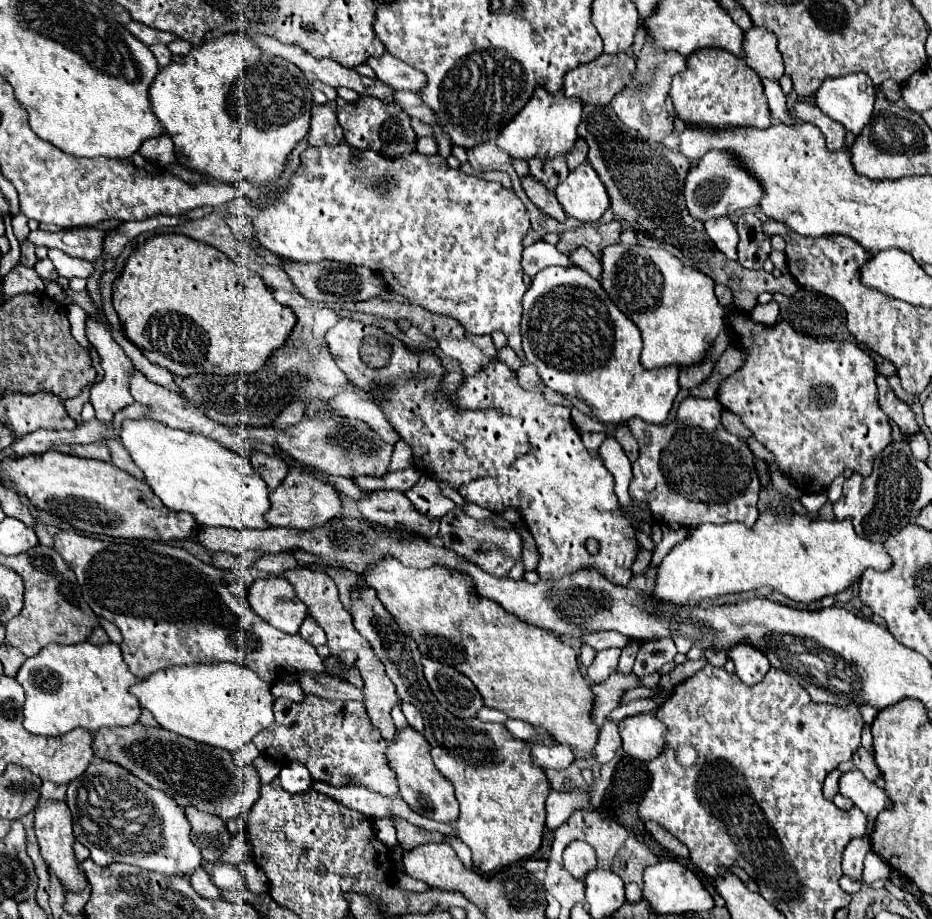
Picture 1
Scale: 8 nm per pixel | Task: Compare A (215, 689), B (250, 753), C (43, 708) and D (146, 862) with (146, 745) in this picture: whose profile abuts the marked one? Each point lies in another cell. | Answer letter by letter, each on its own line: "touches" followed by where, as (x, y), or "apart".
A: touches (193, 739)
B: touches (238, 764)
C: touches (115, 727)
D: touches (141, 780)

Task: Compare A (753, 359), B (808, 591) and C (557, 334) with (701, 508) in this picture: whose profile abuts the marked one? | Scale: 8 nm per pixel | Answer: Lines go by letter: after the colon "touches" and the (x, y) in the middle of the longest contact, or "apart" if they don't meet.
A: touches (719, 403)
B: touches (727, 522)
C: touches (644, 420)

